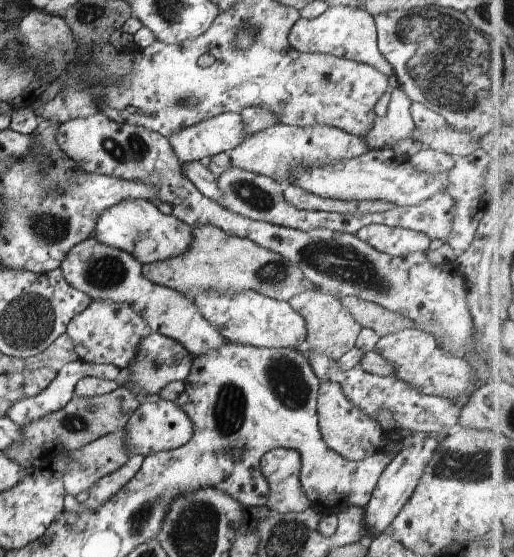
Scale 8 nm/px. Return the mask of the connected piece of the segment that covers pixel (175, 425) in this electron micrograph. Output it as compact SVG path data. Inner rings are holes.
M159 399L154 403L141 401L140 406L134 411L125 427L125 449L131 455L147 457L160 451L171 451L181 447L190 440L194 432L191 420L185 412L173 401Z

